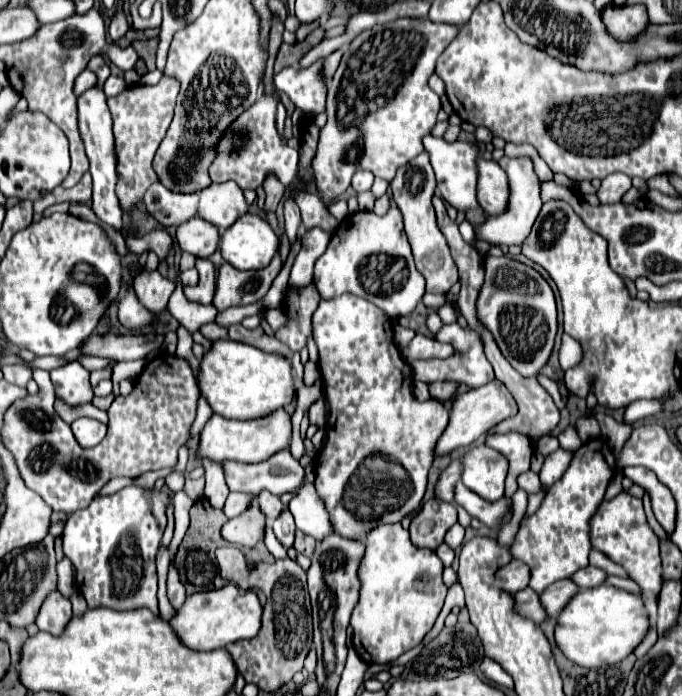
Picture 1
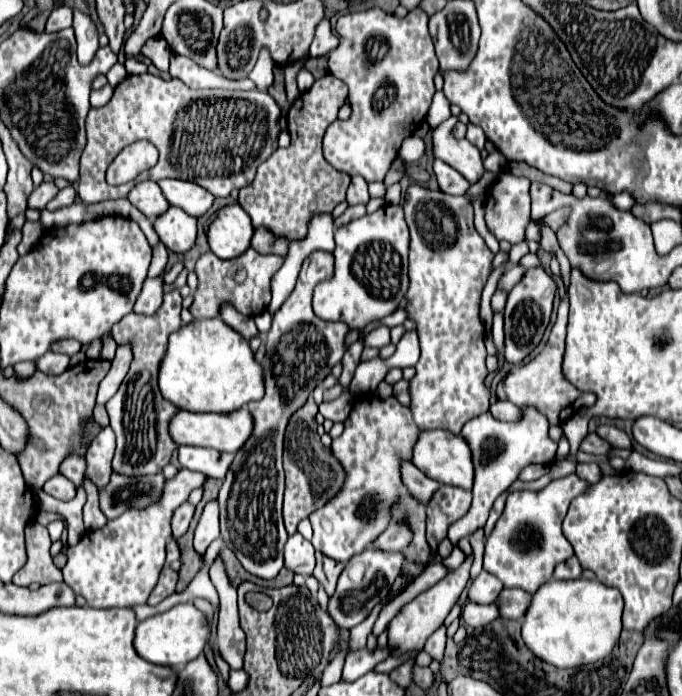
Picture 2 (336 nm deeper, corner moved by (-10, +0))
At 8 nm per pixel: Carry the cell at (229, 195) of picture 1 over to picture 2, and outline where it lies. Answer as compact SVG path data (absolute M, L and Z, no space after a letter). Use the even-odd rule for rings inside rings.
M161 180L159 186L161 186L161 190L171 206L179 206L195 218L207 214L207 210L213 206L213 200L215 200L215 196L209 190L203 190L195 182Z

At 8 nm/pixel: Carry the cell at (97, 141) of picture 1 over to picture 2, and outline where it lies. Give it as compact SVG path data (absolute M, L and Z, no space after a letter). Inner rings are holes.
M75 10L75 18L73 18L73 28L75 28L75 36L77 36L77 58L81 66L89 66L99 50L99 40L97 40L97 30L95 24L91 22L91 18L79 10Z

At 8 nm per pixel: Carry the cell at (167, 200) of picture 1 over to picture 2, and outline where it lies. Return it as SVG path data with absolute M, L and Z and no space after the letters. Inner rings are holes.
M153 180L139 182L131 192L129 192L129 202L141 210L151 222L163 214L163 210L169 208L167 198L163 198L163 192L159 190L159 184Z

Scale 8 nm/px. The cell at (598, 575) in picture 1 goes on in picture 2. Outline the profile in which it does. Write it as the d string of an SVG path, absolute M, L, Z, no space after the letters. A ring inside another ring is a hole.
M573 556L573 558L569 558L567 562L563 562L563 564L559 564L557 568L555 568L555 578L557 580L577 580L577 578L581 578L581 574L583 574L583 568L581 568L581 564L579 564L579 560Z

